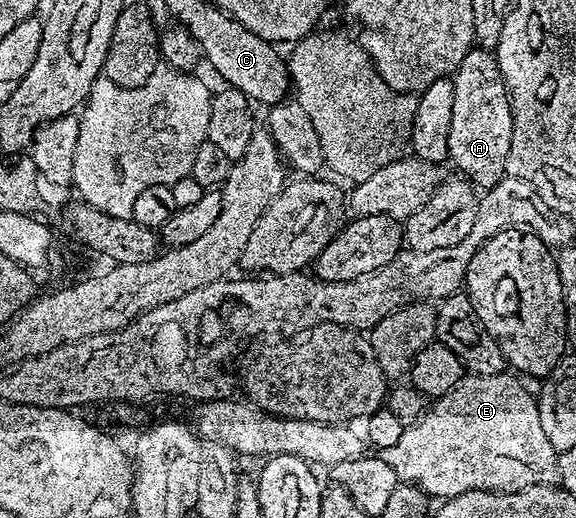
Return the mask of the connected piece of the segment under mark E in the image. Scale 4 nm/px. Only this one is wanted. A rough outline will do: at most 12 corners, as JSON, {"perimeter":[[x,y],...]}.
{"perimeter":[[469,374],[383,458],[430,498],[557,479],[534,393]]}

